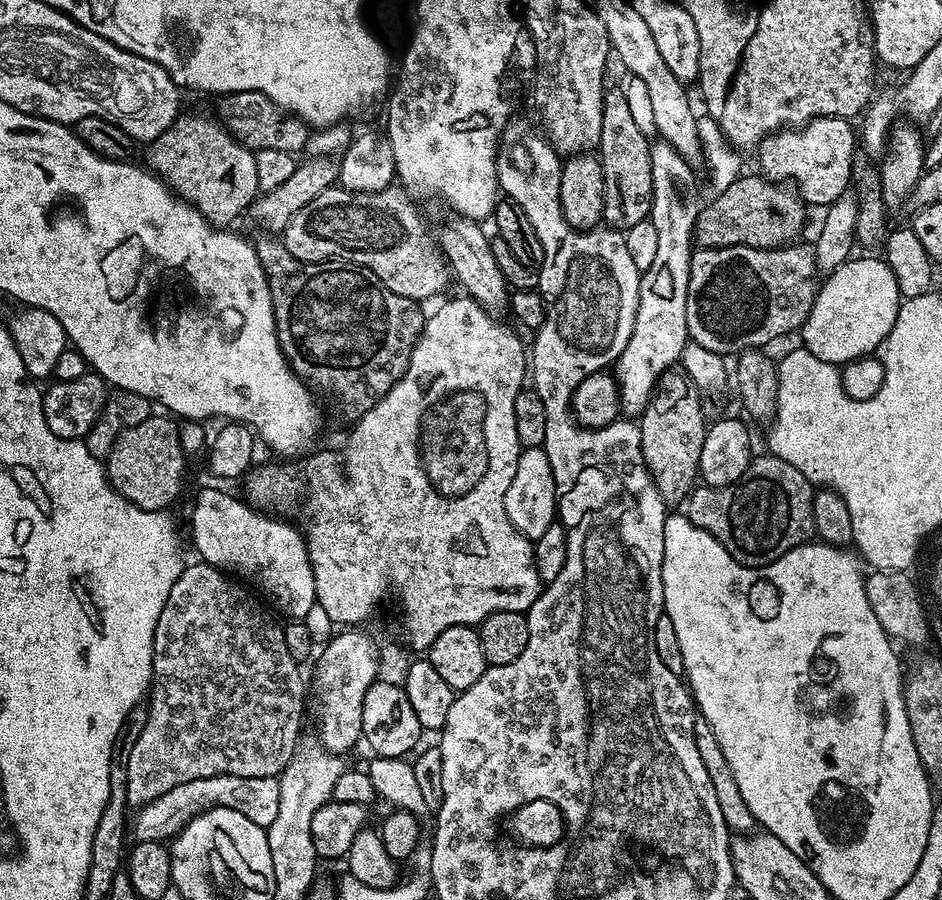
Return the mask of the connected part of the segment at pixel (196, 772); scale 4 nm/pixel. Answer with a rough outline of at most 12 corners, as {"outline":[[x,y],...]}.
{"outline":[[189,563],[154,630],[132,806],[279,777],[304,680],[284,628]]}

